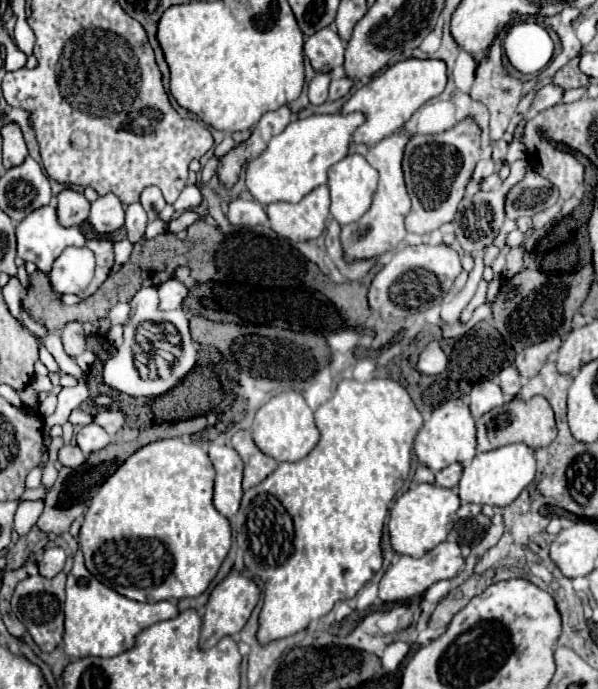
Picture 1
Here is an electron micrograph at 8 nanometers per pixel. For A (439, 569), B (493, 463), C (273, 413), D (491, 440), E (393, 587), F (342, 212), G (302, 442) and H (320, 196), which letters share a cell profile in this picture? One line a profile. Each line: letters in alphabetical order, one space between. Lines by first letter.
A E
B
C G
D
F
H

